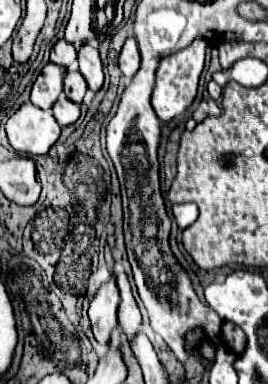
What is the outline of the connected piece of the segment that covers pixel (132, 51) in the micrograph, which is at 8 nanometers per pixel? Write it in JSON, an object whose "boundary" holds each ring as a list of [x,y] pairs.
{"boundary":[[[128,38],[124,42],[124,48],[120,52],[120,58],[118,58],[118,64],[120,64],[120,70],[126,78],[132,78],[138,68],[140,68],[140,54],[138,54],[138,44],[136,44],[136,38]]]}

